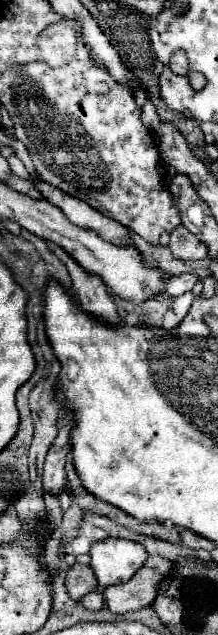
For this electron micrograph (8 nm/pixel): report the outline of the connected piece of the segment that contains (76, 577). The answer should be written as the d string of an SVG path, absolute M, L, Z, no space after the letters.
M74 563L68 573L66 573L66 591L72 599L82 599L86 593L90 593L92 589L98 587L96 577L92 579L92 569L90 565L82 565L82 563Z

